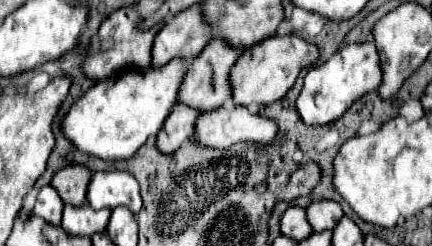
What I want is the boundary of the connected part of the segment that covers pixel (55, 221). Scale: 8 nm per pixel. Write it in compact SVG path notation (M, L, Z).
M44 186L38 192L38 200L36 200L36 206L32 210L32 216L42 218L46 224L60 226L62 208L64 208L64 204L60 202L60 196L54 192L54 188L52 186Z

